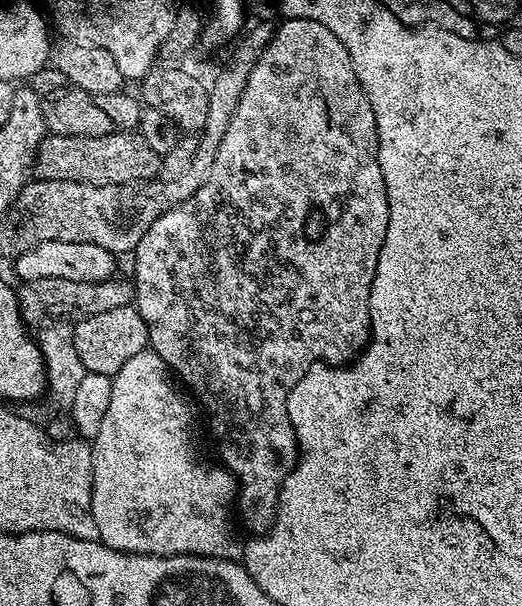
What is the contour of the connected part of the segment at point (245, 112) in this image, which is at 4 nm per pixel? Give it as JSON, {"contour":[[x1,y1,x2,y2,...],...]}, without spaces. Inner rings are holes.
{"contour":[[286,18,281,22,283,24,279,26,278,32,276,28,276,31,271,35,265,48,262,49,258,59,254,61,254,67,250,69,250,76,246,79,246,89,242,91,242,96,238,100,238,108,234,111,233,118,230,119,230,125,220,144,216,162,212,166,212,178,208,178,208,182,204,182,204,186,200,186,200,190,196,190,196,194,192,198,188,198,180,206,168,210,160,218,156,218,156,222,152,222,152,226,148,226,148,234,144,234,144,238,140,238,138,245,132,249,132,257,134,256,134,276,132,275,132,283,136,293,136,307,150,330,149,347,164,358,166,367,172,370,173,375,177,377,177,379,179,376,179,378,198,395,198,400,202,403,202,408,206,411,207,418,210,419,210,428,214,431,215,438,218,439,218,448,222,451,223,456,221,459,224,461,225,467,234,473,240,485,236,501,237,515,240,517,241,523,243,520,243,522,251,528,251,533,254,534,265,534,269,532,270,527,274,525,274,517,278,510,278,491,282,489,284,478,294,468,295,464,297,464,300,455,297,437,294,434,293,428,290,427,289,409,283,405,283,397,282,400,280,398,281,392,282,395,283,393,289,394,292,386,296,386,296,382,300,382,300,378,304,378,304,374,313,369,314,365,319,362,342,364,353,361,372,339,370,291,372,290,374,275,376,274,376,262,378,261,378,255,380,254,382,243,386,237,388,218,390,217,390,207,386,201,386,183,384,182,384,174,380,170,380,162,378,161,378,127,376,126,376,118,374,117,370,100,362,88,362,83,358,81,354,63,348,54,348,50,344,46,344,42,340,42,340,38,336,38,336,34,332,34,332,30,328,30,328,26,324,26,315,20],[313,208,319,208,319,210,322,211,323,218,326,219,326,233,324,233,319,240,310,240,309,234,306,233,306,219,309,218,310,211,312,211]]}

